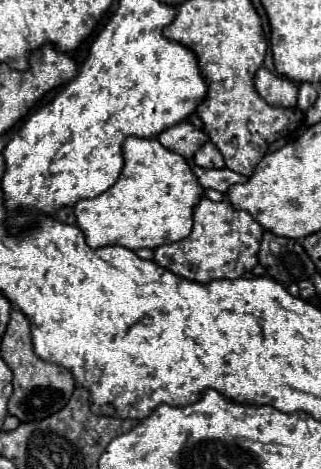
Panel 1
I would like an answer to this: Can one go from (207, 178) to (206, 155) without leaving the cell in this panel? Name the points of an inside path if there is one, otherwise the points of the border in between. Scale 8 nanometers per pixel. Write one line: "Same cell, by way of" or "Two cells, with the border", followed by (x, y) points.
Two cells, with the border (193, 157), (195, 164), (197, 164), (197, 166), (201, 166), (201, 168), (221, 169), (226, 167)

